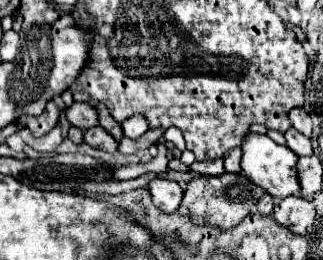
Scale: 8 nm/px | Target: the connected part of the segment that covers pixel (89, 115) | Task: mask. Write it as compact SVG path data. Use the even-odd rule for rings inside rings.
M72 103L66 109L66 119L70 121L70 125L80 127L80 129L88 129L88 127L98 125L96 109L90 103Z

